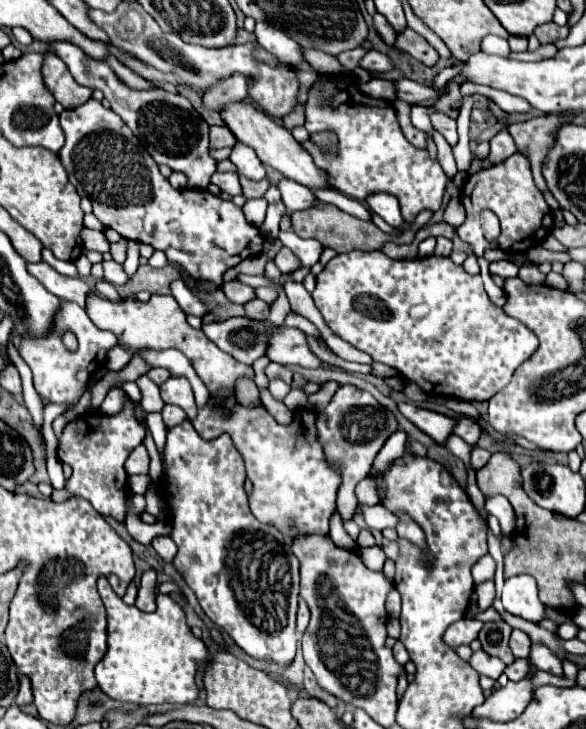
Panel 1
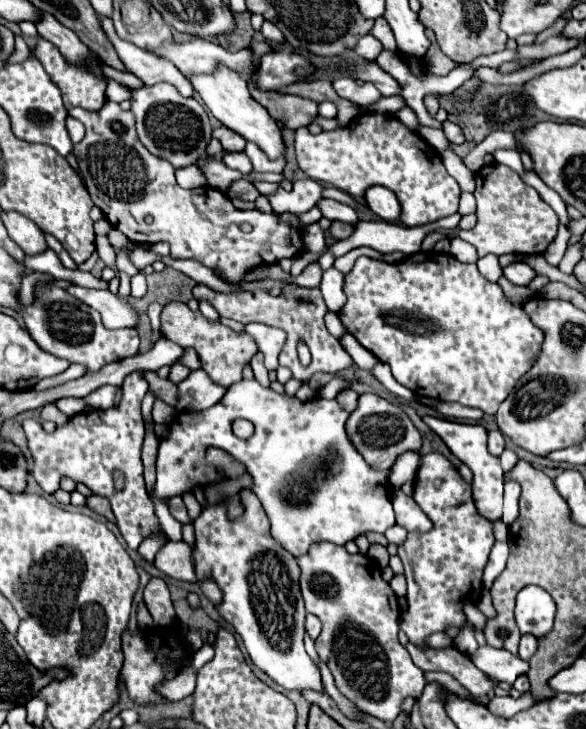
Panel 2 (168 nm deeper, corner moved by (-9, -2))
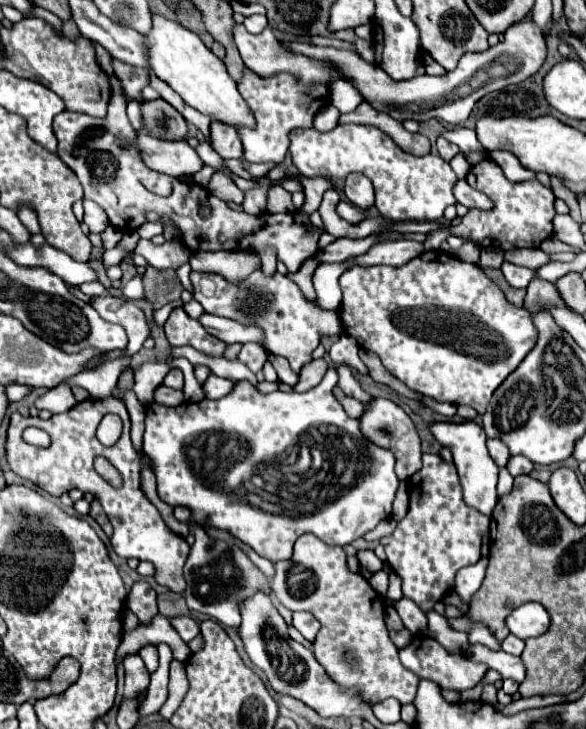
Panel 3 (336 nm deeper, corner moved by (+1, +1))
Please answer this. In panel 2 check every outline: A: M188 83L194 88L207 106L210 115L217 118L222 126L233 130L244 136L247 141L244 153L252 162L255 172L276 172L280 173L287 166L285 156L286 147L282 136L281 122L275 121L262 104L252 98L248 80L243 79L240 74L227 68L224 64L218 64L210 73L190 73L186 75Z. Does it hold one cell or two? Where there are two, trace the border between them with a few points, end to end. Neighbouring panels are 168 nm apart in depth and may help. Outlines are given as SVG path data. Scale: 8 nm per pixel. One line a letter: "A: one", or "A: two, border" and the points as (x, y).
A: two, border (248, 141), (253, 141), (271, 159), (284, 154)

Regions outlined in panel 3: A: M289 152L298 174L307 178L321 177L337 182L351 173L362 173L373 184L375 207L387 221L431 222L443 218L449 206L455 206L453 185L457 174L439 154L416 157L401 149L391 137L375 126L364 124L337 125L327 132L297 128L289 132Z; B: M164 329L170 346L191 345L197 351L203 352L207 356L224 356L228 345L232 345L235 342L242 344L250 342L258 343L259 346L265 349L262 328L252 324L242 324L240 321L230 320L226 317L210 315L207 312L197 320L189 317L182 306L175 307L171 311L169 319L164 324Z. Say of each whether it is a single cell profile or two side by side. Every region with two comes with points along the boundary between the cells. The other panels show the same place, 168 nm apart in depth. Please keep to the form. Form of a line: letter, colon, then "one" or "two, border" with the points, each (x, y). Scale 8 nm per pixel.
A: one
B: two, border (198, 320), (207, 331), (228, 344)

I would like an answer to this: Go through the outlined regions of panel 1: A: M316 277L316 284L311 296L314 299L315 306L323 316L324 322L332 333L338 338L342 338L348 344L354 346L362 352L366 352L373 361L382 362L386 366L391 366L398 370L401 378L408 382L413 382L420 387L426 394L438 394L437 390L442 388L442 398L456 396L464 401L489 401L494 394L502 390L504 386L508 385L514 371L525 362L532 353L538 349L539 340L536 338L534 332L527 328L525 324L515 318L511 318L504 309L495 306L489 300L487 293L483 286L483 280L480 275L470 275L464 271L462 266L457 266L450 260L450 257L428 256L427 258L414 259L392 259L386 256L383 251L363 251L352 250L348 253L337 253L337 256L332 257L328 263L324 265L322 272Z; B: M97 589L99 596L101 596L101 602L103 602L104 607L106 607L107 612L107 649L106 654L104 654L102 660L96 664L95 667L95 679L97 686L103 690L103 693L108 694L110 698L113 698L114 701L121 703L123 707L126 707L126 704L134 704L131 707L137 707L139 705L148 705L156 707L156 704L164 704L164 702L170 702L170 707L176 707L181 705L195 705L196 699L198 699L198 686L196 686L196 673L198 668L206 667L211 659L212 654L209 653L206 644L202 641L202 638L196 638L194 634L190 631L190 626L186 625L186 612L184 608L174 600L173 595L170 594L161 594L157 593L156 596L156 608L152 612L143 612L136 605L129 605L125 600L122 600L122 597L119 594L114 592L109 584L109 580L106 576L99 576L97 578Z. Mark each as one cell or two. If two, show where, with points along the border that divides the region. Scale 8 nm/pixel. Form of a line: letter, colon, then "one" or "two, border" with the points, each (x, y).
A: one
B: one

